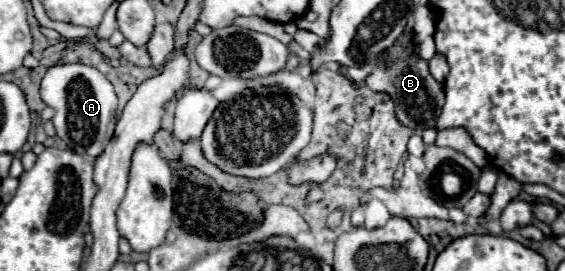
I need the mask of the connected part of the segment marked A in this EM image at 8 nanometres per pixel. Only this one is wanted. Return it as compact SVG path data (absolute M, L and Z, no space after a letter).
M85 64L53 66L41 82L41 98L55 110L53 124L67 148L93 158L103 154L117 124L117 96L113 84L99 70Z

